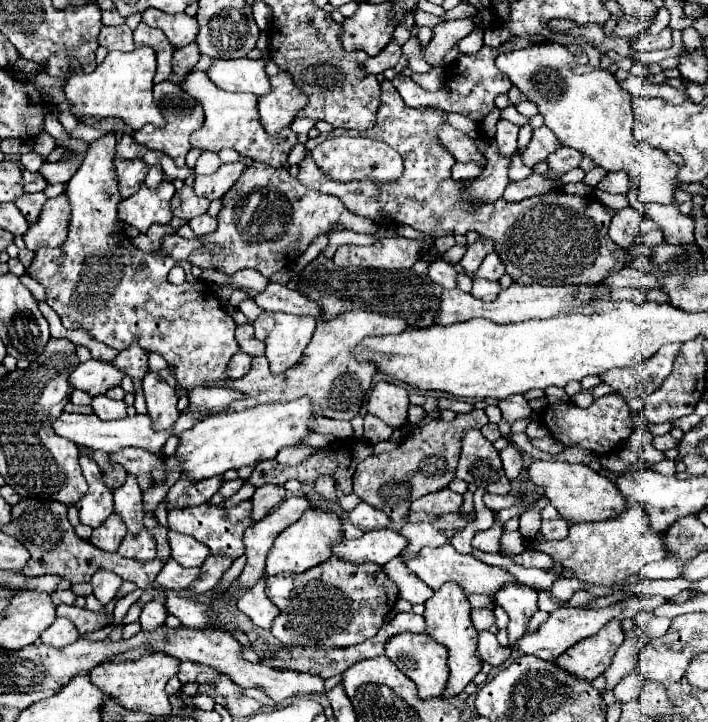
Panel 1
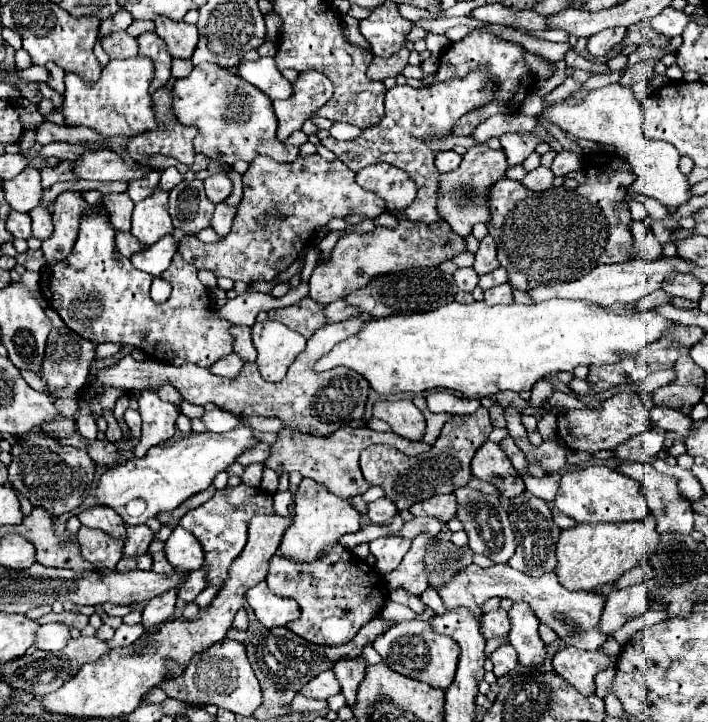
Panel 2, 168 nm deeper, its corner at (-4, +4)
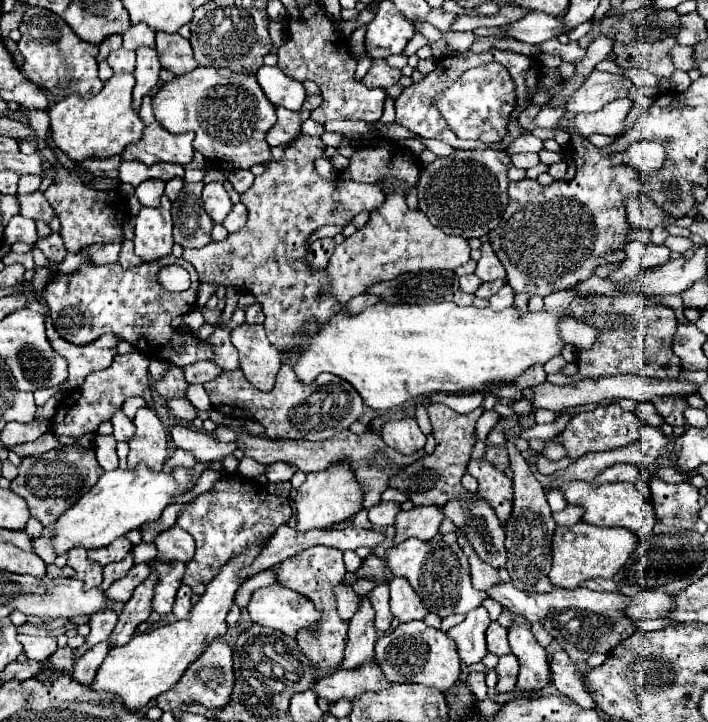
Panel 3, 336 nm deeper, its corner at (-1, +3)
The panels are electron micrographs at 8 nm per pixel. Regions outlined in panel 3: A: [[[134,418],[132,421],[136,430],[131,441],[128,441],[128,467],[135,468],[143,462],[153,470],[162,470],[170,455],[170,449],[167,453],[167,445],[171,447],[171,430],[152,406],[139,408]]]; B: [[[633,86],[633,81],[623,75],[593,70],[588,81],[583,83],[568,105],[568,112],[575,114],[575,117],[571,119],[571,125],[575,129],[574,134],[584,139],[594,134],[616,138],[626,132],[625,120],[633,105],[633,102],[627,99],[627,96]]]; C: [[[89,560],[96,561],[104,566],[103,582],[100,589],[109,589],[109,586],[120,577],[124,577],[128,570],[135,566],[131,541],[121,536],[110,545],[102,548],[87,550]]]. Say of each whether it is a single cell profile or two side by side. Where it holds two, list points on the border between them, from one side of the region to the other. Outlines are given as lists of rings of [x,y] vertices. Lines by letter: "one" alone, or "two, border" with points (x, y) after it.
A: one
B: two, border (626, 98), (620, 97), (611, 100), (598, 111), (577, 112), (575, 114)
C: two, border (131, 549), (121, 560), (107, 563), (104, 566)

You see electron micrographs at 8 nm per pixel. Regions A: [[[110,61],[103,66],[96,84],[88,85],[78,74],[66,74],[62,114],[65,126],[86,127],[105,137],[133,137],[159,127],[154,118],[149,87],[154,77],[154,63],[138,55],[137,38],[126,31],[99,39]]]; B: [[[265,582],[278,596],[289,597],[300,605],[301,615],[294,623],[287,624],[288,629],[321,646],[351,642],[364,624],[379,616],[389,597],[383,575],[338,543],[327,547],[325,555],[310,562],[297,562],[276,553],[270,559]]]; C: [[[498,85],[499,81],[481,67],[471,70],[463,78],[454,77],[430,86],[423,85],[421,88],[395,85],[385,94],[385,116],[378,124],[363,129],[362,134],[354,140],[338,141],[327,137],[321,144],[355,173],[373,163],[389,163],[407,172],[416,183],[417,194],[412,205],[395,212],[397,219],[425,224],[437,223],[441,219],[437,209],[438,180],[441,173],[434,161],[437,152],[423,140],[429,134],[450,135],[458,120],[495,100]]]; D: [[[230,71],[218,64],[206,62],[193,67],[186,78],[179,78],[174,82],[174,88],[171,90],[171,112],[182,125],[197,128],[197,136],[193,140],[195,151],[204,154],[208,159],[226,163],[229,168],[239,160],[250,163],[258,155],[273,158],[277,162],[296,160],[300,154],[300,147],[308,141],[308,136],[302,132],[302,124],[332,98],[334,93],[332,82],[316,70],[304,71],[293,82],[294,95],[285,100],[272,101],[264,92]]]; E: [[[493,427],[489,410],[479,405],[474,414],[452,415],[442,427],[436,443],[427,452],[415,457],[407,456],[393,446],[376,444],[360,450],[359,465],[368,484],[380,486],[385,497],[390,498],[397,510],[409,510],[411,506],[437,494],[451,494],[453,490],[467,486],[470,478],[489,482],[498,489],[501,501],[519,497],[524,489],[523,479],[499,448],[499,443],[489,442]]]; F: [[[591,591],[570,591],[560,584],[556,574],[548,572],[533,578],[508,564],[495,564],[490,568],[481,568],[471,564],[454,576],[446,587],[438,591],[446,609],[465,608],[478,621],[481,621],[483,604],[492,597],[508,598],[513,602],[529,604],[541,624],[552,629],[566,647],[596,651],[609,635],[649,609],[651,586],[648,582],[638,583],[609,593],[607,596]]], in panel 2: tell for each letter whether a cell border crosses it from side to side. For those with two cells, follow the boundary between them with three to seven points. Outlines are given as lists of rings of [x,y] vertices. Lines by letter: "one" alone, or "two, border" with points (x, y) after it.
A: two, border (137, 55), (123, 59), (110, 59)
B: one
C: one
D: two, border (273, 101), (271, 103), (276, 119), (275, 135), (283, 141), (293, 131), (301, 130)
E: two, border (487, 441), (471, 457), (470, 473), (472, 477)
F: two, border (606, 596), (597, 627), (608, 635)

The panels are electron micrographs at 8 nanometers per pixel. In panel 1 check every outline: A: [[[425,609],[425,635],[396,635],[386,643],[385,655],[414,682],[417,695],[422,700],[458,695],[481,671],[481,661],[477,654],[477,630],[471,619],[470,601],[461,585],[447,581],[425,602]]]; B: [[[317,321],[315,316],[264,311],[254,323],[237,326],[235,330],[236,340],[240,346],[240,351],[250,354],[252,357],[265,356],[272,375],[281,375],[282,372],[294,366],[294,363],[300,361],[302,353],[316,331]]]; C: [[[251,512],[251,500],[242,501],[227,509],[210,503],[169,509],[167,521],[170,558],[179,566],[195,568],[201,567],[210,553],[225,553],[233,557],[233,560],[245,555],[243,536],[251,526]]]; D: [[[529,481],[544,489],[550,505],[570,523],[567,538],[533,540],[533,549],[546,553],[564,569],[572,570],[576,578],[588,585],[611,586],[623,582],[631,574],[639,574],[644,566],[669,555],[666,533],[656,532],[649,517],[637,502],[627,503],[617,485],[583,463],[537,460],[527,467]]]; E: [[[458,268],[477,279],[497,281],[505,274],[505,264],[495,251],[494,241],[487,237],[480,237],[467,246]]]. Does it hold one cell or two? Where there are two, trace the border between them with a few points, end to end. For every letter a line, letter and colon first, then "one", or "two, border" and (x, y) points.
A: two, border (426, 633), (440, 643), (448, 655), (448, 678), (443, 696)
B: two, border (253, 323), (254, 334), (265, 345), (265, 355)
C: two, border (169, 530), (193, 536), (201, 541), (210, 552)
D: two, border (627, 503), (613, 517), (570, 523)
E: two, border (494, 251), (490, 251), (483, 258), (472, 276)

